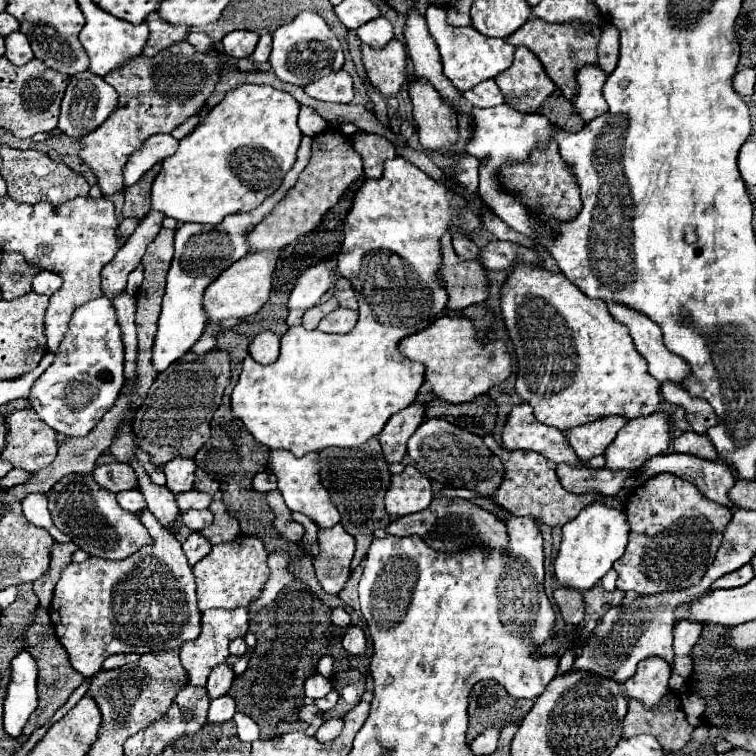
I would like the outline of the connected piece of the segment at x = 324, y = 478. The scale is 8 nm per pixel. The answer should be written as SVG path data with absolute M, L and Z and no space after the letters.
M377 437L369 439L361 447L325 447L319 451L319 477L321 485L327 487L333 505L341 513L341 525L349 531L355 541L355 557L353 569L367 555L367 549L373 541L375 529L385 529L389 525L389 515L385 511L385 491L389 487L389 465L383 459L381 443Z

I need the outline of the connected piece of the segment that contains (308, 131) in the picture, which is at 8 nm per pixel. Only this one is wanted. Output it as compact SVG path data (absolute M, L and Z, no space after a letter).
M301 107L299 113L299 127L303 131L303 135L317 135L327 127L327 121L323 117L317 115L315 109L311 107Z

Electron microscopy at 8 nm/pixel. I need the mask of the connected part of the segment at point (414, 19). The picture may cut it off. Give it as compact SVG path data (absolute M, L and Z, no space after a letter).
M417 11L407 15L405 23L405 39L407 39L407 51L413 61L415 77L425 77L453 107L457 107L457 95L459 91L449 83L449 79L443 73L441 61L439 61L439 51L429 35L425 17L421 17Z

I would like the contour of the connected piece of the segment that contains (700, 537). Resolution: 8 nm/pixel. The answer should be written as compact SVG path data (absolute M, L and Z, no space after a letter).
M659 475L657 479L649 479L645 487L637 487L635 491L631 491L631 497L625 505L625 513L629 515L631 525L629 545L625 549L625 555L617 559L613 569L619 573L617 589L625 593L635 591L639 595L679 591L689 587L691 583L697 583L697 579L701 579L701 575L713 563L723 529L731 519L731 509L721 507L711 499L705 499L689 481L677 479L675 475Z

